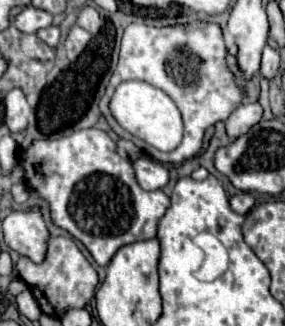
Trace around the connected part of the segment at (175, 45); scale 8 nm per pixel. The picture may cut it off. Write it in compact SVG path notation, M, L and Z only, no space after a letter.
M192 22L192 24L176 24L176 26L146 26L146 24L130 24L124 30L122 44L120 44L120 60L118 66L108 82L108 88L104 96L100 98L100 112L110 124L110 128L128 140L128 132L124 132L118 122L108 112L108 102L112 96L112 90L124 82L124 80L142 80L148 82L160 90L164 90L178 106L184 122L184 138L180 146L172 152L160 152L140 138L130 138L140 150L144 150L152 160L156 162L168 162L168 164L182 164L188 158L194 158L204 142L204 132L208 126L214 126L216 122L224 122L242 102L246 96L246 90L236 84L234 74L228 68L226 62L226 44L224 34L218 24L212 22Z

